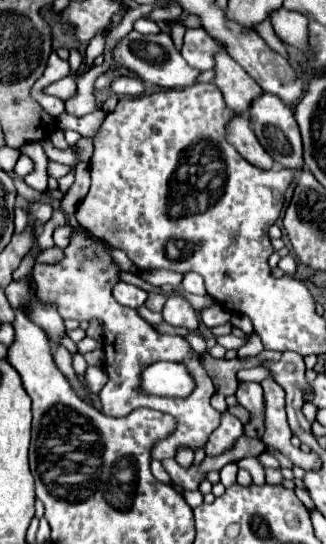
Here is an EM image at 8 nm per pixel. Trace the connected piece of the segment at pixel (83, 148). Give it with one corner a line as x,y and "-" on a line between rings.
82,137
74,146
78,152
79,161
88,163
94,151
92,139

